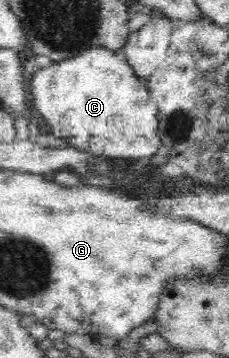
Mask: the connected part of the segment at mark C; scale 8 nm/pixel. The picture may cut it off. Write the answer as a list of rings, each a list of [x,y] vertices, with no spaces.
[[[95,46],[77,57],[60,62],[53,61],[38,69],[30,81],[34,109],[45,117],[55,137],[103,137],[107,139],[107,155],[104,158],[129,159],[149,162],[159,153],[163,140],[159,137],[159,106],[149,95],[146,82],[142,80],[127,61],[124,48],[110,50]]]

